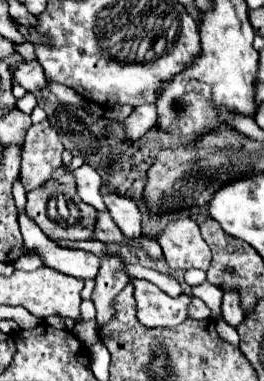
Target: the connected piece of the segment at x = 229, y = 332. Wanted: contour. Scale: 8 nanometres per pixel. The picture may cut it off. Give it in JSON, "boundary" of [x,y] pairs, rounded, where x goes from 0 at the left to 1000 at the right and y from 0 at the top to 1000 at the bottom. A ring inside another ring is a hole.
{"boundary":[[[841,835],[826,840],[826,850],[818,850],[818,866],[826,866],[826,877],[833,877],[833,887],[841,892],[856,892],[864,903],[879,903],[879,908],[909,908],[909,892],[902,892],[902,871],[886,866],[886,861],[871,861]]]}

